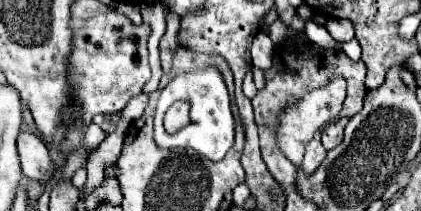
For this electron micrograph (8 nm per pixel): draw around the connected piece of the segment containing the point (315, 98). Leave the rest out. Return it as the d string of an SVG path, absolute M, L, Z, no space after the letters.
M336 78L324 88L310 92L304 96L304 100L298 106L292 106L280 120L280 128L276 132L276 138L280 142L280 150L292 164L300 164L304 158L304 148L312 140L314 132L320 128L320 122L328 122L330 118L336 118L336 114L341 111L345 100L346 81L344 78Z

